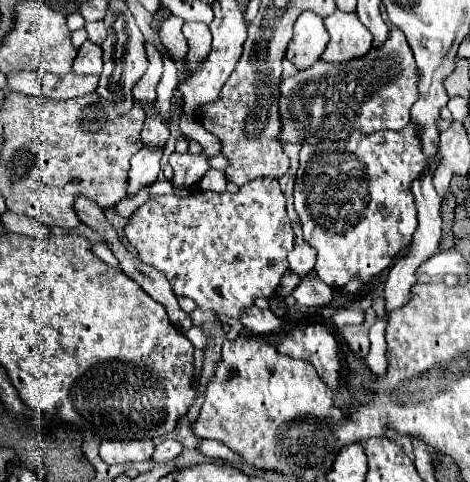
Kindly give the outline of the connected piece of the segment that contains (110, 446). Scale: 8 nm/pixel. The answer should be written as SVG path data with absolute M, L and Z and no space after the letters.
M104 440L100 444L100 458L108 464L124 464L124 462L146 462L154 452L152 440Z

